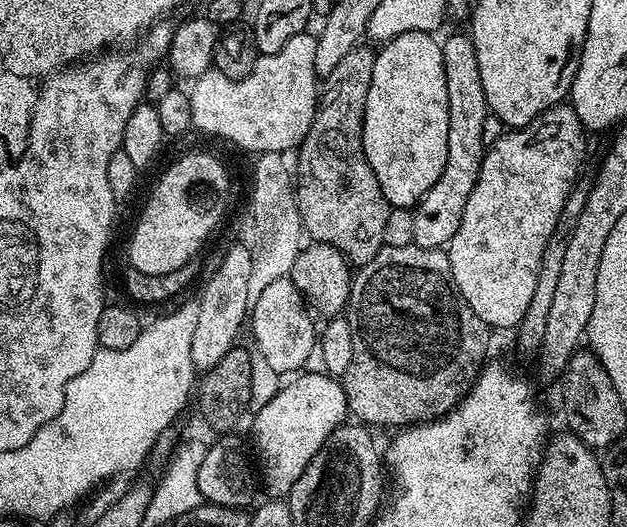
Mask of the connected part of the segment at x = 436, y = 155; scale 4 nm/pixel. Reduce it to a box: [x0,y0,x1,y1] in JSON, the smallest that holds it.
[363,31,449,209]

